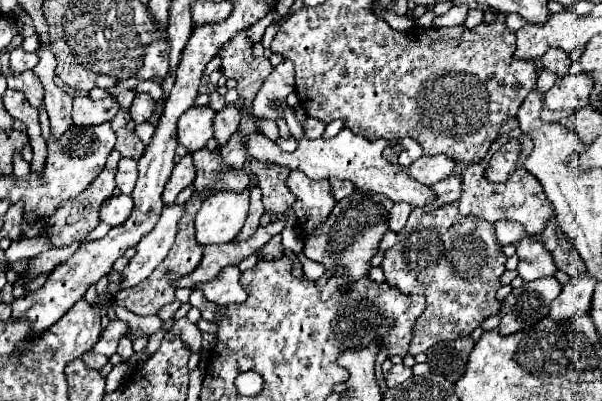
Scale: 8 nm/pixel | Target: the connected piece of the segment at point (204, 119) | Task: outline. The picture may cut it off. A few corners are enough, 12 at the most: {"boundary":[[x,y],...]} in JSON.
{"boundary":[[192,107],[178,119],[178,143],[190,153],[212,137],[214,111]]}

